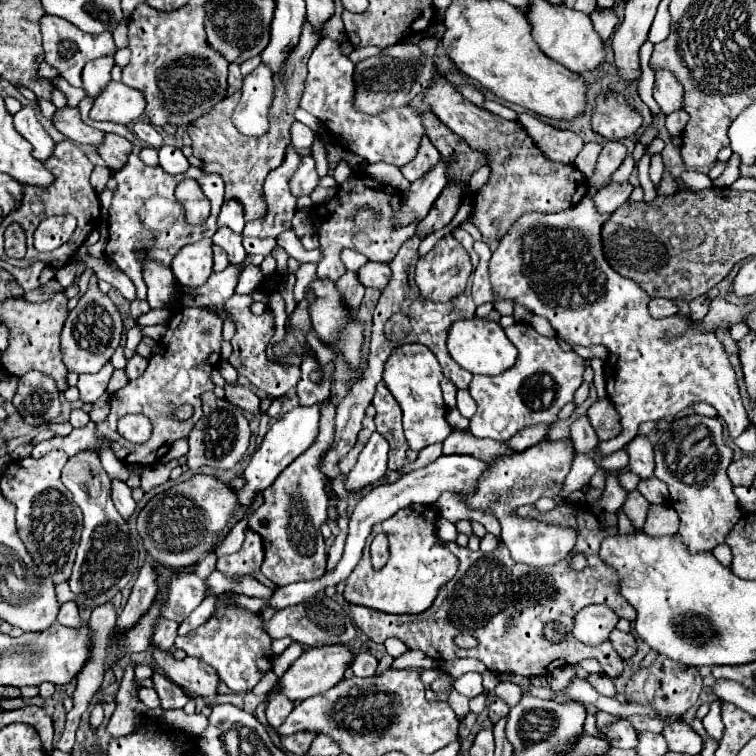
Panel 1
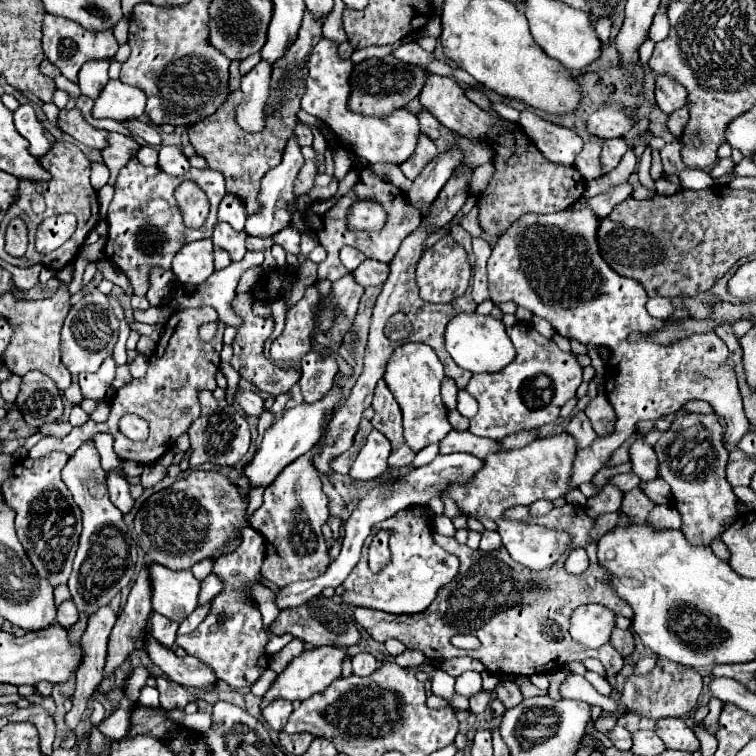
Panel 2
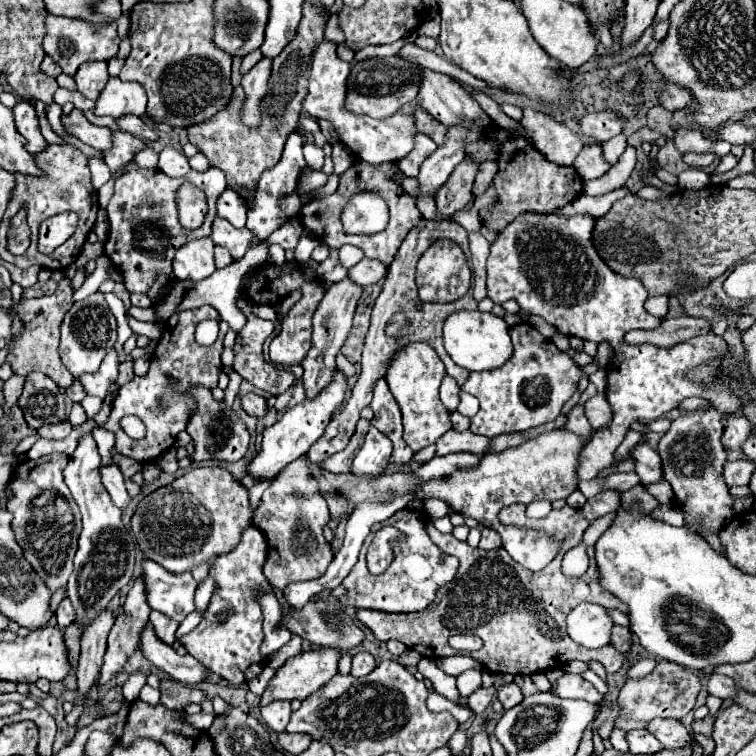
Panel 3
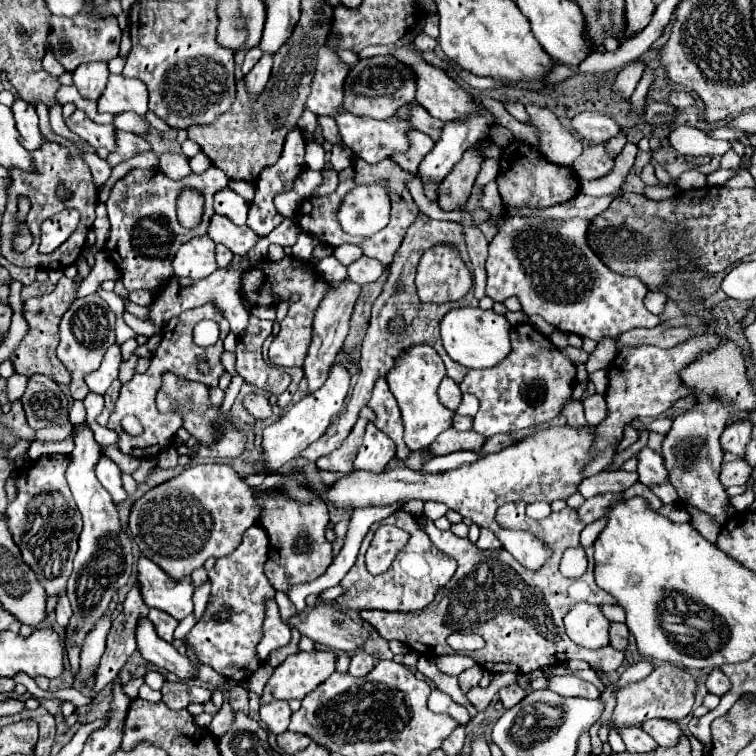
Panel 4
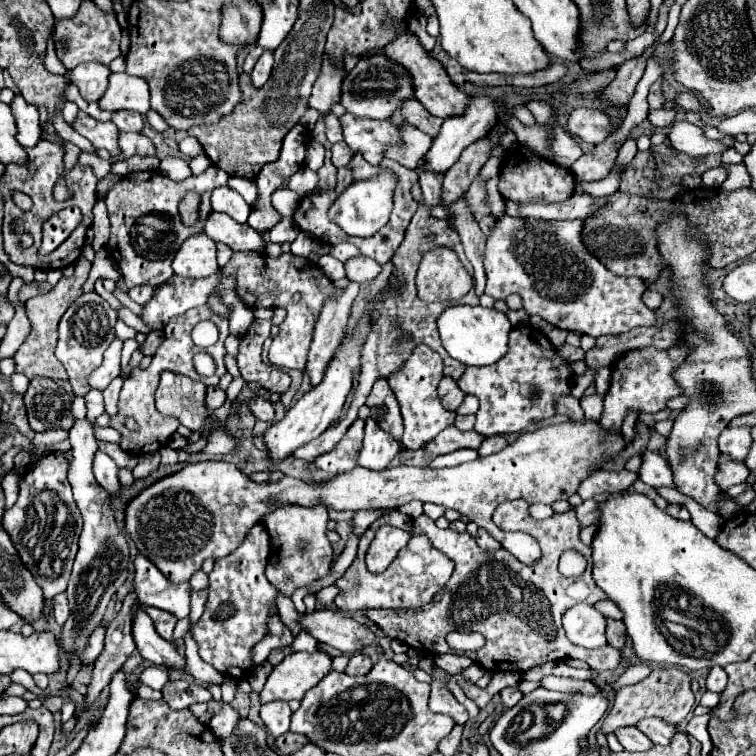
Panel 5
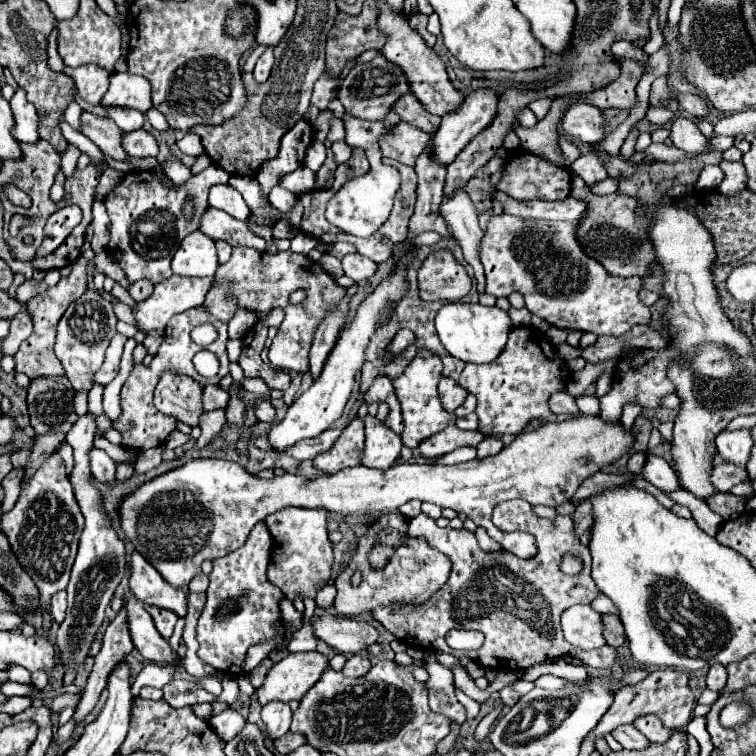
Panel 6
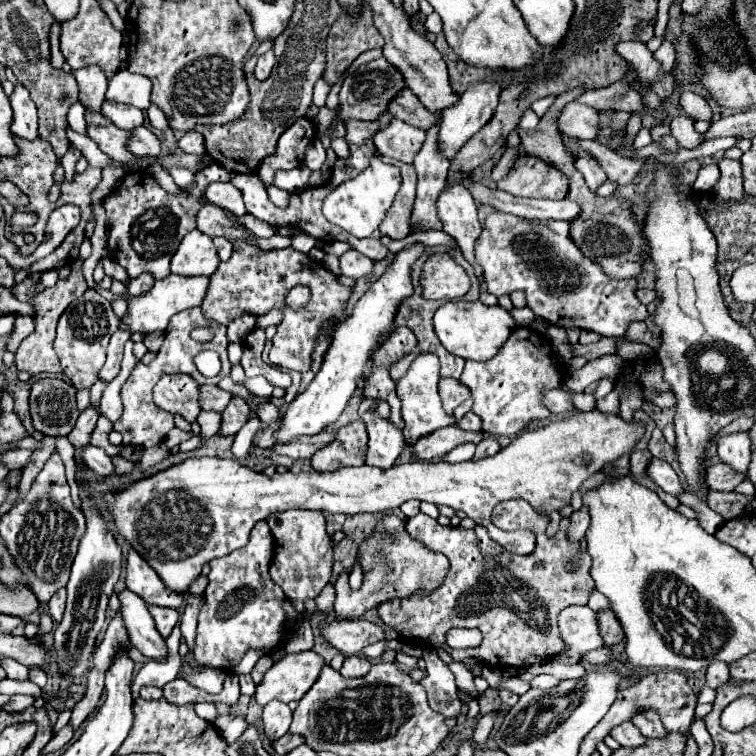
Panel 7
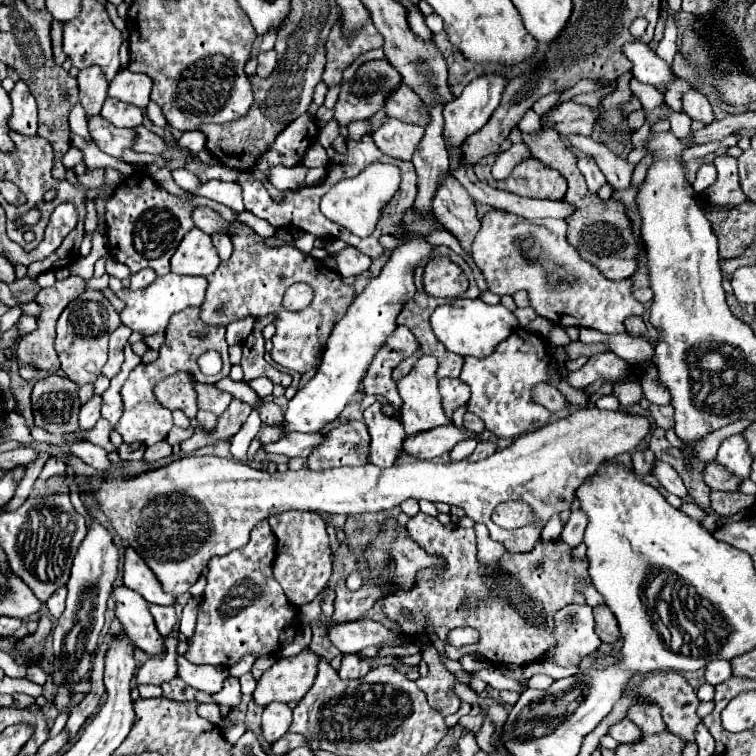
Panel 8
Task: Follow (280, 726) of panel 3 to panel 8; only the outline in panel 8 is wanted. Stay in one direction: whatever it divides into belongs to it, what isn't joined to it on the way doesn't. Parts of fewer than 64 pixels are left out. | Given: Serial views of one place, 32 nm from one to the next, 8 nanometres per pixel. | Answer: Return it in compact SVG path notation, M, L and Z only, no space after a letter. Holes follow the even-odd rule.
M272 702L262 712L262 734L268 744L274 744L278 738L282 738L292 724L292 710L288 704Z

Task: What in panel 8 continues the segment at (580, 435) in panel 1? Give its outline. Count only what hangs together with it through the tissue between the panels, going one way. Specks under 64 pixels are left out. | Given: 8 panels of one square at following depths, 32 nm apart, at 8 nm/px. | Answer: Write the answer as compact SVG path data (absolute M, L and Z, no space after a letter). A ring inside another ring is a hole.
M540 382L532 388L532 400L536 404L542 404L546 406L550 412L556 412L556 410L562 410L564 404L566 404L566 398L560 394L560 390L556 390L554 386L546 384L546 382Z

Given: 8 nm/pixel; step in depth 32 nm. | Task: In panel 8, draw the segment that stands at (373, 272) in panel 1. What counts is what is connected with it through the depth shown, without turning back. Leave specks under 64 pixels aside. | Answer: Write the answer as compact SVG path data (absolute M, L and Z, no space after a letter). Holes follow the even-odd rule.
M346 246L344 252L336 252L334 254L336 264L338 264L338 272L342 276L358 276L362 272L366 272L370 268L370 258L364 256L360 250Z

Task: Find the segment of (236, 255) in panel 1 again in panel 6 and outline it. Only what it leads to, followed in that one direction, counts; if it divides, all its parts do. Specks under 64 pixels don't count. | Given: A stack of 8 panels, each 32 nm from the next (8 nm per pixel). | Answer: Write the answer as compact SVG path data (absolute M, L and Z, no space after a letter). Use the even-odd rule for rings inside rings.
M208 206L200 220L200 232L214 240L226 240L232 246L254 246L256 250L268 250L268 240L252 234L248 226L230 214Z

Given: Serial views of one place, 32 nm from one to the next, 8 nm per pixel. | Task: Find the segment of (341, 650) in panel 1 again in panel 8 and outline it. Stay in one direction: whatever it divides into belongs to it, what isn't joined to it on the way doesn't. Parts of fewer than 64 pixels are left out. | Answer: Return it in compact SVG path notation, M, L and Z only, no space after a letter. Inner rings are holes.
M300 652L292 658L282 658L268 668L256 682L252 694L258 706L270 702L300 702L316 678L318 658L312 652Z

